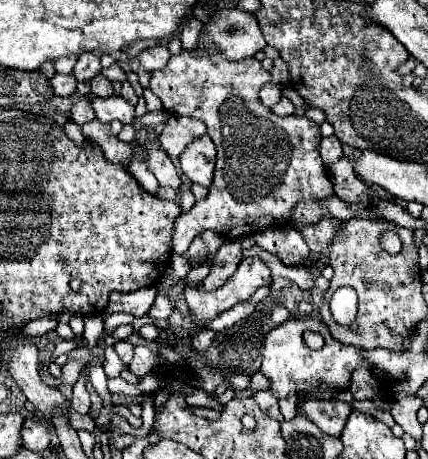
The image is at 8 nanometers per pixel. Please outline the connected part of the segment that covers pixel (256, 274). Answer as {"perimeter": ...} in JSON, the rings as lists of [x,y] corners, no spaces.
{"perimeter":[[[243,258],[237,272],[227,280],[225,286],[213,292],[201,292],[185,285],[184,297],[195,326],[205,326],[221,312],[233,308],[237,302],[249,300],[259,286],[269,282],[271,270],[261,258]]]}

